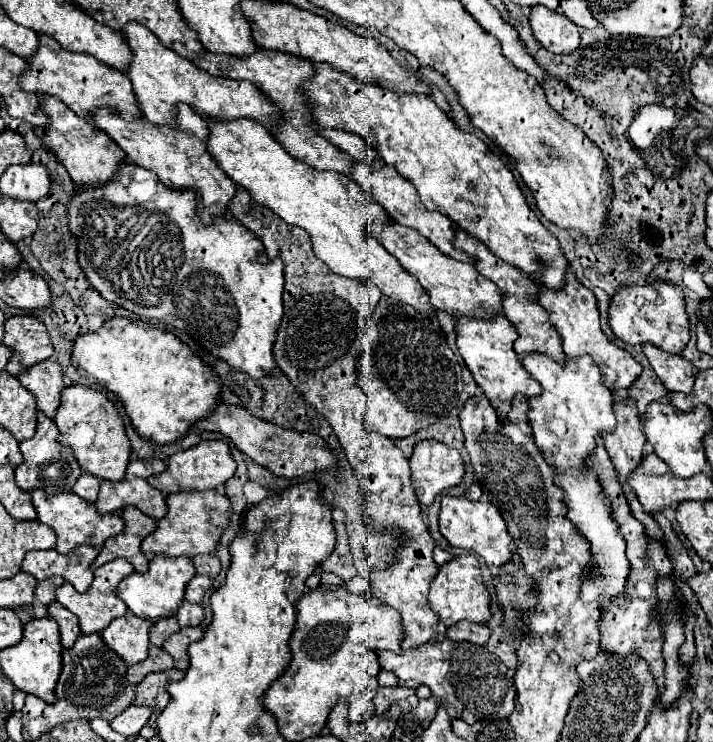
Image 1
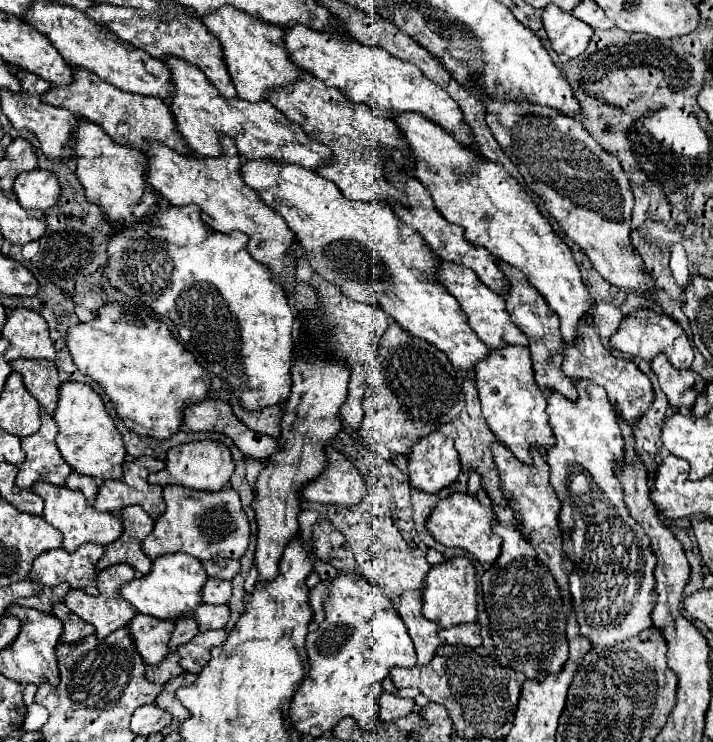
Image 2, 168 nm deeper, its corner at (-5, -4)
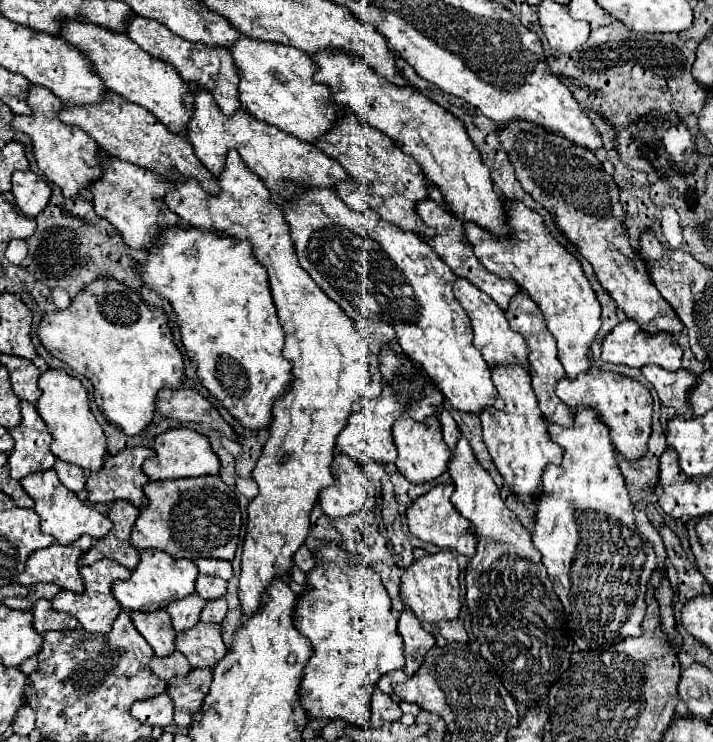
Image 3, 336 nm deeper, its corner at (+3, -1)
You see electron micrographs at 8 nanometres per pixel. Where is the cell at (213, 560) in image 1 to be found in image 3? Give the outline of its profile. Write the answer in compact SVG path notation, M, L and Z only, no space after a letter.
M198 559L196 561L200 575L214 575L220 577L224 581L228 581L232 577L232 563L230 561L222 561L222 559Z

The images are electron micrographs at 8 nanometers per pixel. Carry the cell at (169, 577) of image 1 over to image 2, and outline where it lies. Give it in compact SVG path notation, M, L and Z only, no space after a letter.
M166 554L152 562L152 570L146 576L134 578L132 582L124 584L120 594L128 600L140 614L148 614L162 620L178 620L180 616L192 616L196 606L202 604L200 588L206 582L206 572L200 560L188 554Z

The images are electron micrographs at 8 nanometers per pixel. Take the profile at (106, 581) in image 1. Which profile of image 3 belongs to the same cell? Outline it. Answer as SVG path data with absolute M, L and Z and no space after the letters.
M100 559L98 563L94 565L82 565L80 567L80 575L84 579L84 593L80 595L74 595L72 591L60 591L54 599L52 599L52 609L54 611L60 611L60 613L68 613L72 617L78 619L78 623L82 625L84 631L88 633L110 633L112 631L112 623L114 619L118 617L118 613L122 611L122 607L116 603L116 599L112 597L112 583L116 579L128 579L130 577L130 571L112 561L112 559Z

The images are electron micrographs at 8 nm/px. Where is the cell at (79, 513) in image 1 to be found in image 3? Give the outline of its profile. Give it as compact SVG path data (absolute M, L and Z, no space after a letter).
M54 469L28 475L20 483L26 489L26 493L34 499L34 511L42 519L42 523L40 523L42 533L52 535L60 545L68 545L68 543L76 541L80 535L84 535L84 533L94 537L94 539L100 539L112 529L112 521L106 515L98 513L96 509L84 505L70 489L66 489L62 485L62 481L56 477Z

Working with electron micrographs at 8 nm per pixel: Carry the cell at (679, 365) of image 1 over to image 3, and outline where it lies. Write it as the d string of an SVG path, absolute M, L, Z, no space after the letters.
M646 365L646 367L642 367L642 373L652 383L660 401L666 407L674 407L676 413L682 417L694 415L690 405L688 405L690 391L696 385L696 375L692 371L686 371L686 369L666 371L666 369L660 369L656 365Z

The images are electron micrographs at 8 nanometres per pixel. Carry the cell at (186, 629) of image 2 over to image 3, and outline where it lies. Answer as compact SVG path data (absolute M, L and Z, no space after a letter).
M194 593L192 597L184 597L180 601L172 601L172 605L168 605L168 615L172 619L172 625L176 629L176 633L182 633L184 629L194 627L200 621L200 611L204 609L206 599L202 599L198 593Z

